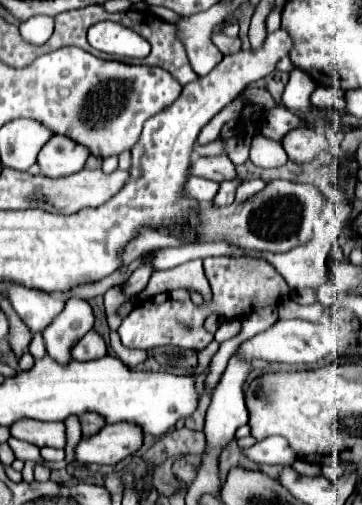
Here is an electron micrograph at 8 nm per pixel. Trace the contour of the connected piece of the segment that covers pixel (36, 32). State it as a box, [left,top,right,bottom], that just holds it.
[20,16,54,44]

